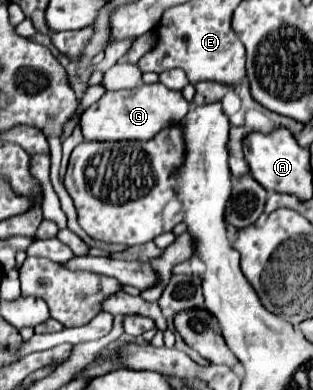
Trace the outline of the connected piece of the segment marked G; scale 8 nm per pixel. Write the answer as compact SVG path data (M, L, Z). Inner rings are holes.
M161 83L141 85L135 89L107 91L81 115L81 133L85 141L147 141L167 125L177 125L189 111L189 103L179 91L171 91Z

